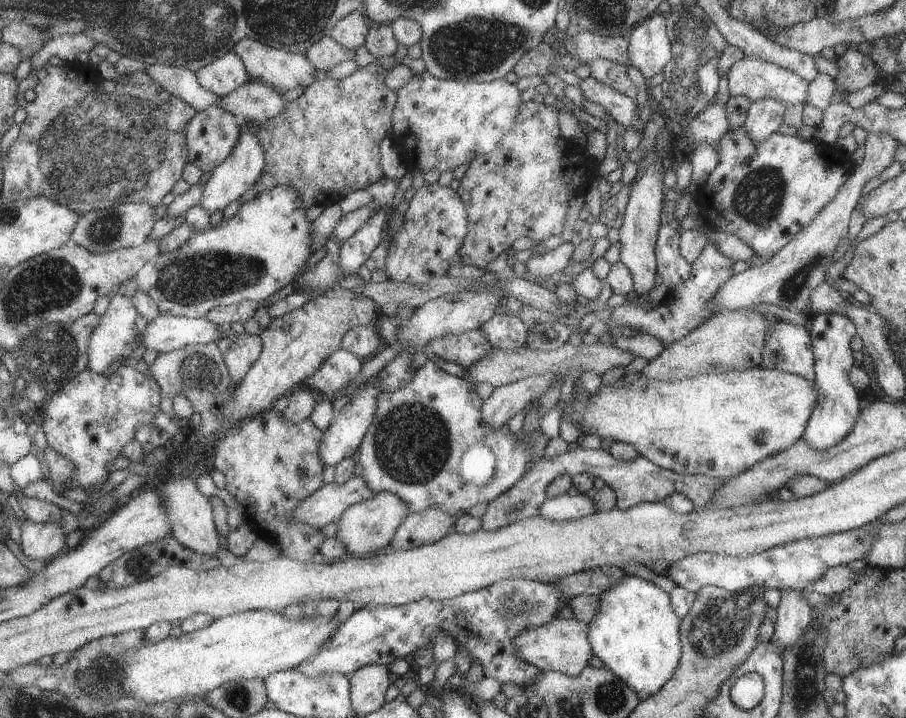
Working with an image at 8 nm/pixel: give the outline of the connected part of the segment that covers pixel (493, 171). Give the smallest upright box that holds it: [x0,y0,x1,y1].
[456,101,599,268]

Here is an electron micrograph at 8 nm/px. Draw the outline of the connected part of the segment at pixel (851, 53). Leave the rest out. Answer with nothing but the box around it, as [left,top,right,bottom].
[834,47,879,92]

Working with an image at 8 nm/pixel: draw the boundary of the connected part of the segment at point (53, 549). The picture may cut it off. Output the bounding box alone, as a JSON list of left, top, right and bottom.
[20,518,65,562]

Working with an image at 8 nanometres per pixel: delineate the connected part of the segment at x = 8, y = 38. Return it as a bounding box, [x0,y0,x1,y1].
[1,21,43,59]

